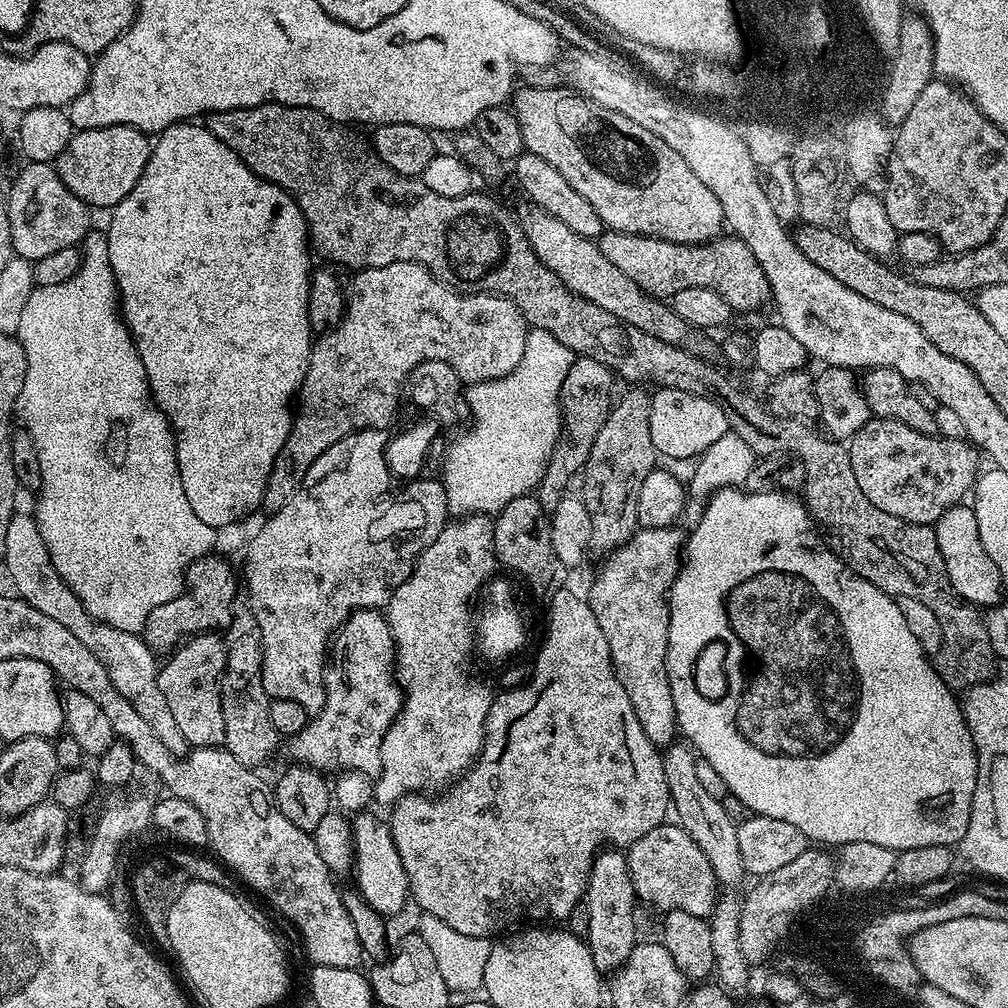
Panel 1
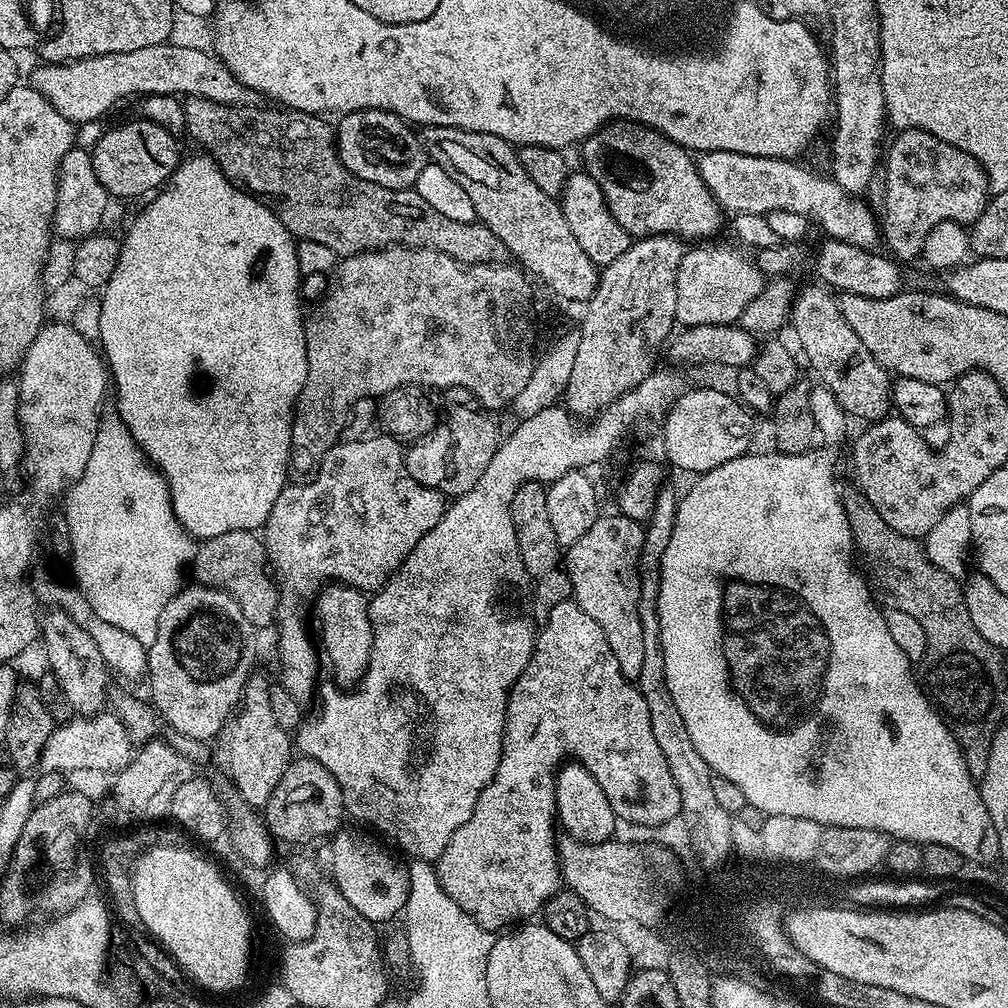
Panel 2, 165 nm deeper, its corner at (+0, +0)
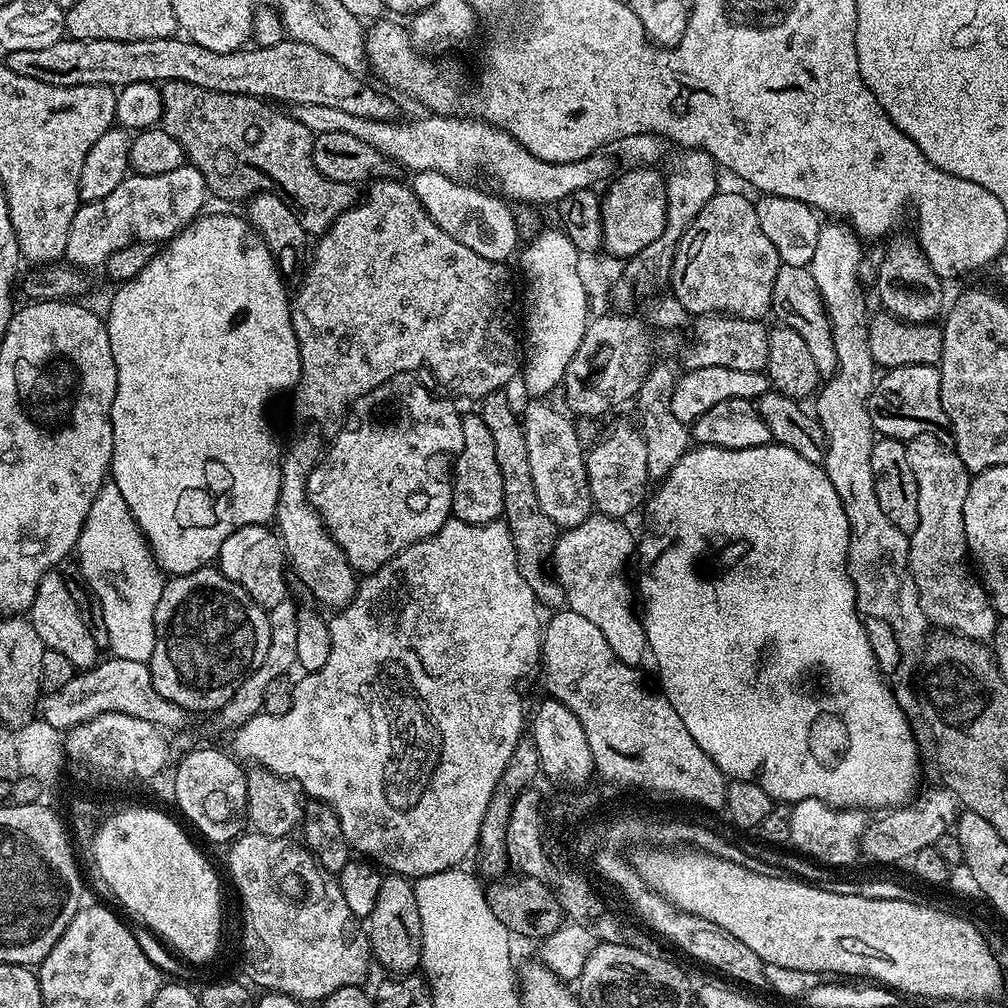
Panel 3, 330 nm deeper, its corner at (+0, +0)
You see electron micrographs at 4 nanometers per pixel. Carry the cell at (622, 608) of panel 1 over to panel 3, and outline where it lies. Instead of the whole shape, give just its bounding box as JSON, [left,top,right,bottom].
[550,514,648,666]

